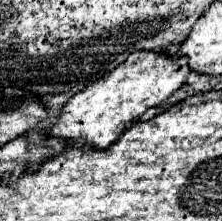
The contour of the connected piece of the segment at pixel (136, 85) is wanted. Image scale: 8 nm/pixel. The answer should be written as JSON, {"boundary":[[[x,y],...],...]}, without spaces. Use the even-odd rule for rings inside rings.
{"boundary":[[[136,51],[114,71],[106,73],[96,83],[88,85],[76,93],[62,107],[60,117],[44,133],[48,137],[58,137],[64,141],[86,141],[94,149],[106,149],[112,145],[128,125],[132,125],[146,109],[158,107],[166,101],[176,89],[184,85],[184,79],[190,75],[188,59],[168,57],[152,51]]]}

